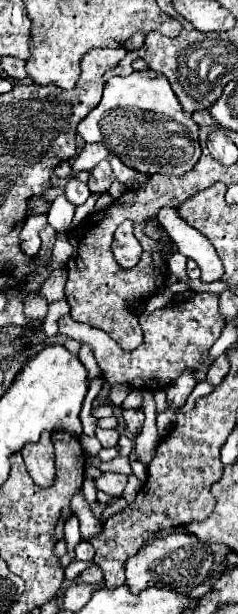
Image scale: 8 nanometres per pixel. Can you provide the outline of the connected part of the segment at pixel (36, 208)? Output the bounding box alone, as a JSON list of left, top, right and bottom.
[27,196,51,216]

